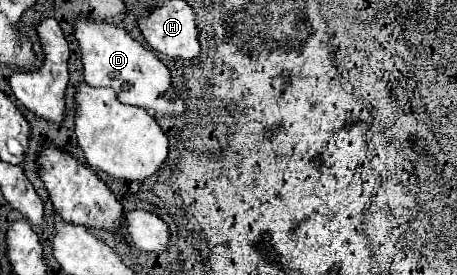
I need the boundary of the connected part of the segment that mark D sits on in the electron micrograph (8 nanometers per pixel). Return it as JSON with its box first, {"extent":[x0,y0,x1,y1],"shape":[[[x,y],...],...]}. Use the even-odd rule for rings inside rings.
{"extent":[75,19,187,117],"shape":[[[89,19],[75,21],[75,37],[83,53],[83,77],[91,87],[111,87],[117,99],[127,105],[151,109],[165,117],[179,117],[187,111],[187,103],[175,97],[171,71],[161,63],[161,59],[135,41],[125,29],[105,23],[93,23]]]}

